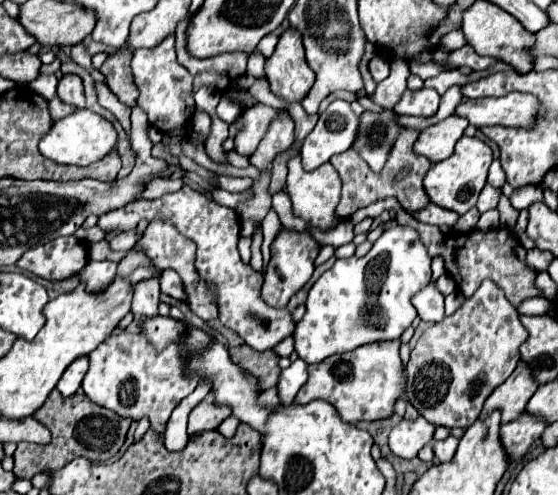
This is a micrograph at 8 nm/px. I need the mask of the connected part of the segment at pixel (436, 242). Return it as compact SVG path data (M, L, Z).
M394 197L386 198L382 201L373 203L365 208L357 210L349 221L356 225L366 217L376 218L383 211L395 211L395 219L402 225L409 225L418 233L421 242L427 248L428 253L434 255L442 255L446 261L446 271L454 277L458 289L466 295L472 297L474 291L480 287L480 283L484 279L492 279L498 287L504 289L506 299L518 307L524 299L528 297L538 297L540 291L534 287L534 277L536 277L536 269L530 269L530 265L526 265L526 249L510 235L510 231L498 227L492 231L480 231L474 229L468 235L458 235L458 233L442 233L437 226L424 224L417 221L412 214L402 208L398 200Z

